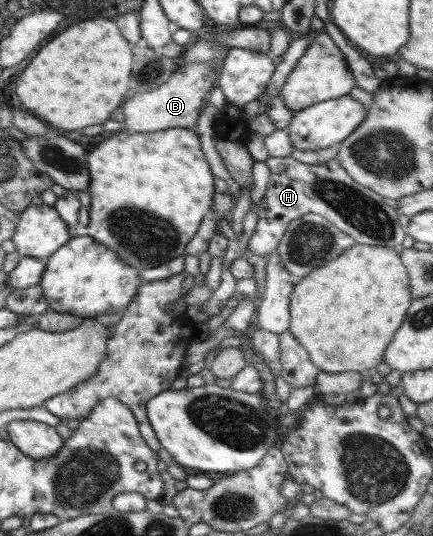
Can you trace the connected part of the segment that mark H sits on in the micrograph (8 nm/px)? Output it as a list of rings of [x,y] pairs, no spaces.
[[[269,157],[265,161],[266,166],[272,173],[270,182],[266,186],[266,193],[258,203],[258,221],[256,231],[250,241],[245,255],[258,255],[264,257],[277,251],[278,245],[292,220],[302,217],[308,213],[317,213],[323,215],[328,221],[336,225],[343,233],[349,233],[357,243],[361,245],[383,246],[392,249],[394,252],[403,251],[402,244],[407,234],[400,226],[396,209],[384,202],[384,199],[378,192],[368,189],[355,183],[352,177],[338,164],[336,159],[328,161],[321,165],[311,165],[302,163],[292,157]]]

